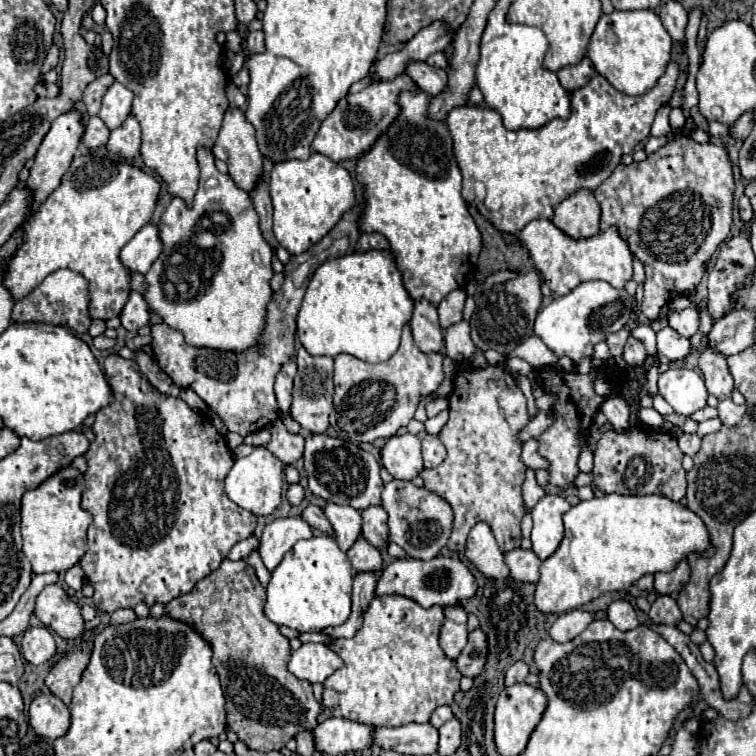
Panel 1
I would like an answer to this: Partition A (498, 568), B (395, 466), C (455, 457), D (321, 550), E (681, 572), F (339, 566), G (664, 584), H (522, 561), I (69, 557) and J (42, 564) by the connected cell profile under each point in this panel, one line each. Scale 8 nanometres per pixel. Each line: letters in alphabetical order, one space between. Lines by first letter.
A
B
C
D F
E G
H
I J

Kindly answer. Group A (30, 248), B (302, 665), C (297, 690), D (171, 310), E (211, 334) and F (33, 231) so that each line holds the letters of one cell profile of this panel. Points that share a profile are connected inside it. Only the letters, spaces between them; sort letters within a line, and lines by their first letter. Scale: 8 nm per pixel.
A F
B
C
D E

